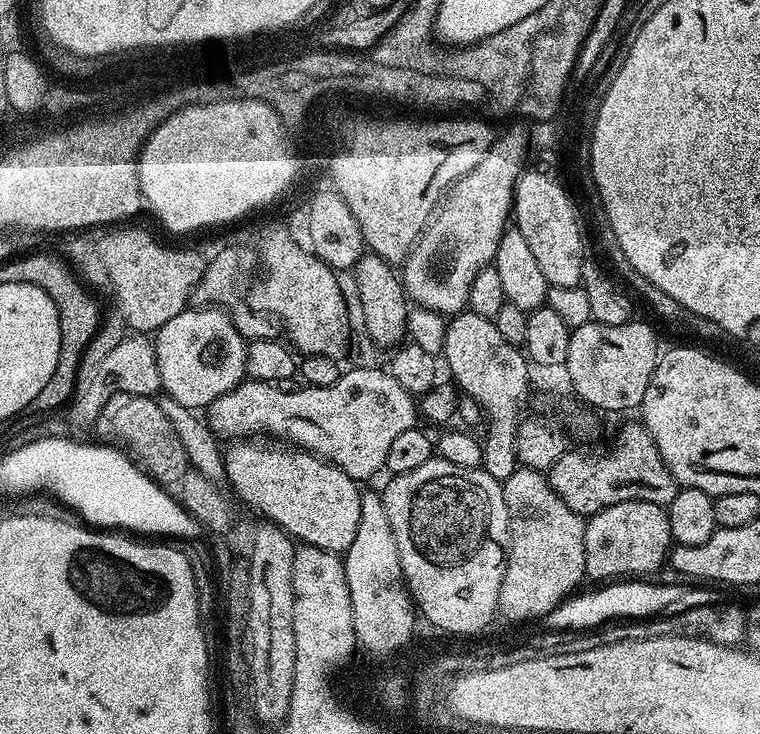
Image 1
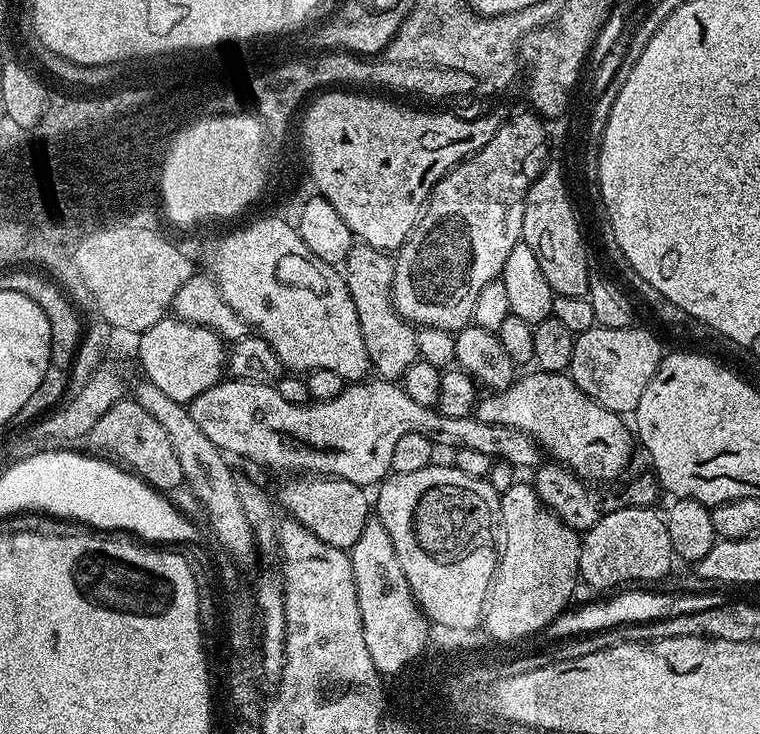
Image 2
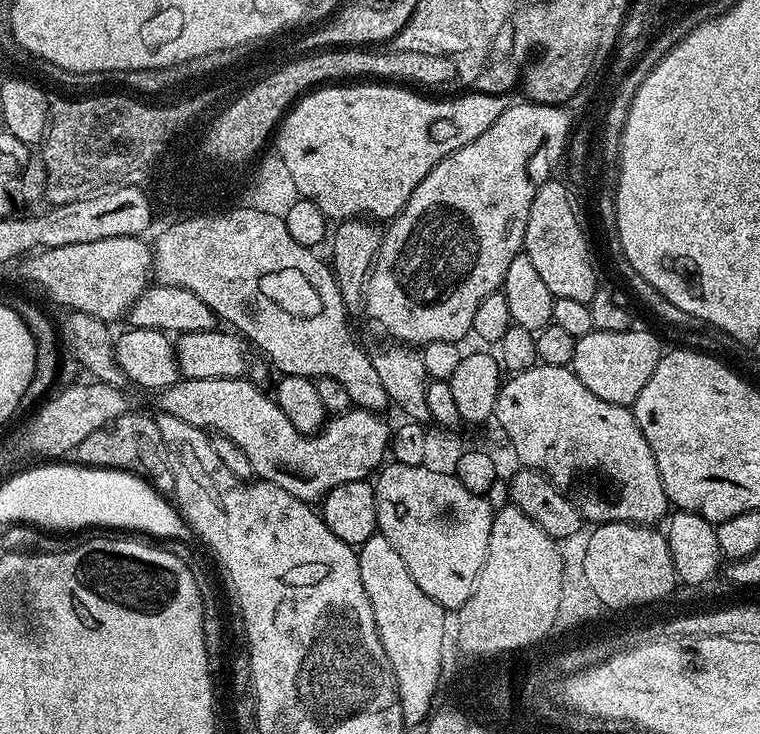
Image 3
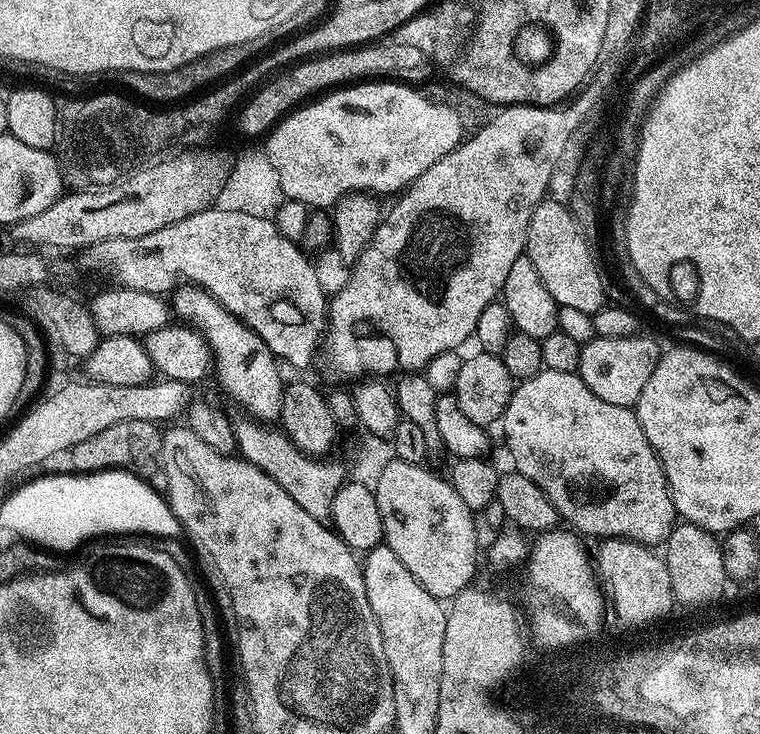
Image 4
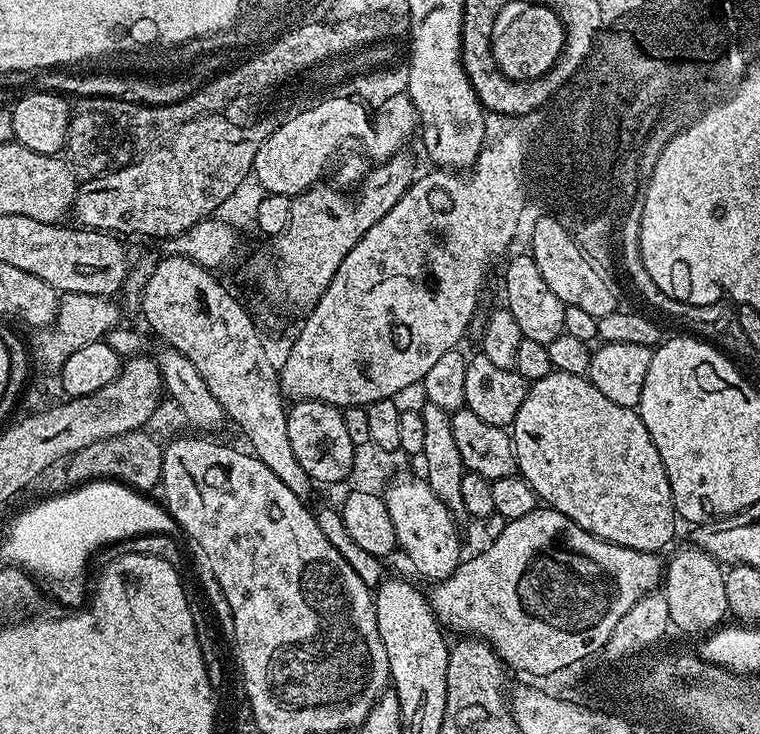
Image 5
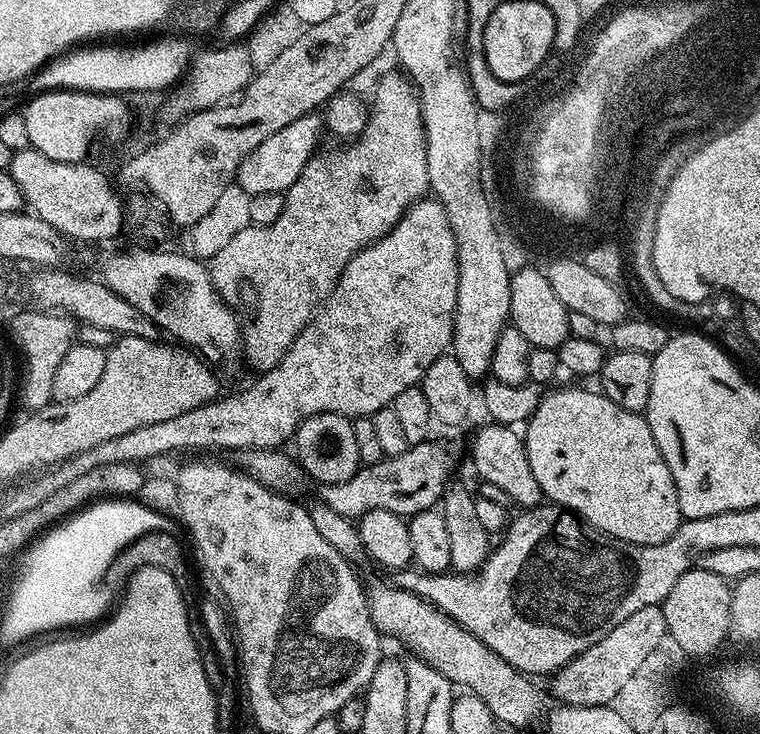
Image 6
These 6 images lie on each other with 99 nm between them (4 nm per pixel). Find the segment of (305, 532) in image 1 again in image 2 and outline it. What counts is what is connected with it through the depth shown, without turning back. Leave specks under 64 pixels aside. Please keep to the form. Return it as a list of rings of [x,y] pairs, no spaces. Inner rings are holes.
[[[300,474],[288,478],[280,488],[279,507],[284,507],[289,517],[306,526],[322,542],[335,548],[351,550],[362,538],[362,530],[370,519],[370,496],[365,489],[354,482],[334,480],[331,476]]]

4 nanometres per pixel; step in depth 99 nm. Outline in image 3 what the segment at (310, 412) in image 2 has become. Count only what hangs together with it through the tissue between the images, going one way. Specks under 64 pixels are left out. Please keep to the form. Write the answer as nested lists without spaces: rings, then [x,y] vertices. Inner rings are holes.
[[[181,378],[171,388],[163,389],[159,396],[159,411],[174,414],[174,418],[190,426],[207,429],[209,433],[217,437],[236,443],[242,453],[248,457],[252,471],[259,479],[270,482],[286,490],[286,494],[294,494],[294,498],[305,502],[323,501],[330,490],[346,482],[368,480],[385,463],[390,452],[390,424],[388,428],[383,415],[353,406],[346,412],[333,415],[313,436],[304,436],[298,430],[294,430],[294,426],[290,426],[290,418],[282,414],[275,399],[271,395],[264,396],[260,389],[255,388],[248,381],[248,378],[239,380],[234,378],[202,378],[201,380]]]

